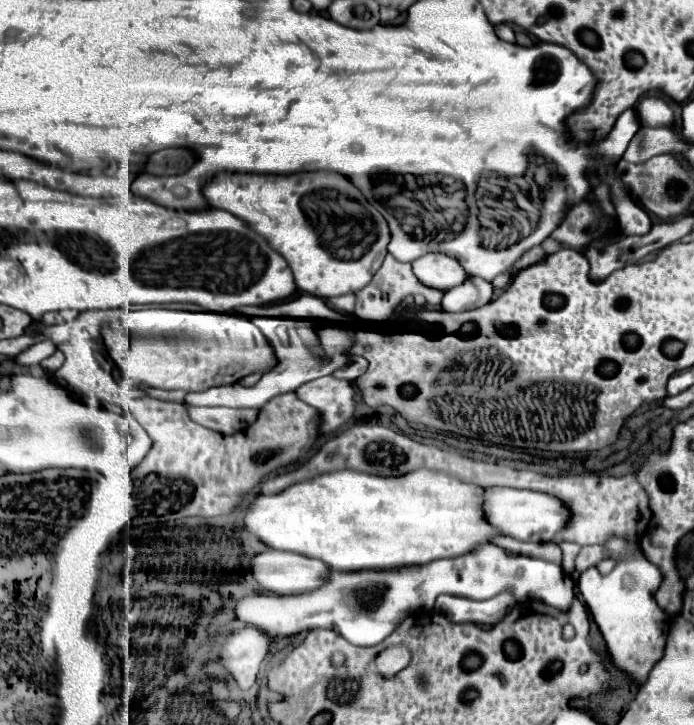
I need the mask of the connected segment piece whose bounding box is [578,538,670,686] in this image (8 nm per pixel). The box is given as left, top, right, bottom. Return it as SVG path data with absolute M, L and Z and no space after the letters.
M608 538L608 542L604 542L604 548L608 552L608 558L616 562L614 570L606 576L600 576L596 568L588 568L578 580L578 590L582 590L582 598L588 604L590 614L606 640L612 664L634 684L642 686L652 666L664 656L670 626L668 616L658 608L654 598L660 586L658 568L652 566L644 558L640 548L636 548L636 544L628 542L626 538Z

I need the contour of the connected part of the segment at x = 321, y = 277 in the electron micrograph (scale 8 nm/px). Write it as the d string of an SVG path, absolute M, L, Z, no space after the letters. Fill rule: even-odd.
M300 172L300 174L216 174L206 186L204 196L214 208L228 210L246 222L256 234L268 240L268 244L286 258L292 268L298 290L332 298L362 290L376 270L382 266L390 232L384 216L364 198L364 194L352 186L352 182L336 172Z

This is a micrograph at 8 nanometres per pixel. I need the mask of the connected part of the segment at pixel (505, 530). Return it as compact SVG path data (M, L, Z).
M502 486L484 488L482 510L484 510L484 518L492 526L498 526L500 534L516 538L516 540L524 540L524 542L548 542L556 532L560 532L566 526L568 516L570 516L564 504L550 494L502 488Z

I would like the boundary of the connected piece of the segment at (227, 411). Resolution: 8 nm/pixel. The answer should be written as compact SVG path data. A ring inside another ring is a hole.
M186 406L188 416L210 430L222 434L234 434L252 426L258 418L258 410L240 410L240 408L194 408Z

